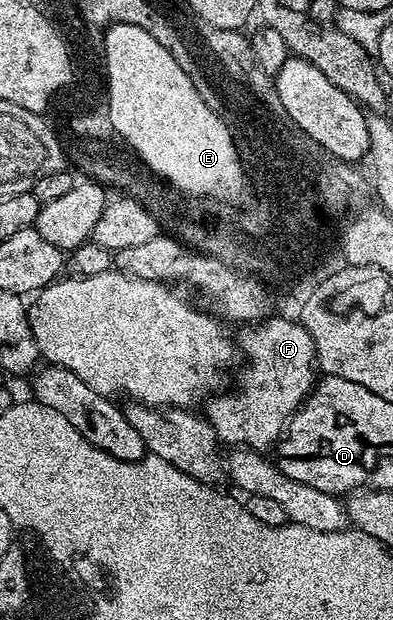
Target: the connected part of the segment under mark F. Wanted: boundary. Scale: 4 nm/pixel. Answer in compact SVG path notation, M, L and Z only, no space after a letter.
M271 315L243 329L246 330L236 337L237 348L247 357L242 389L211 396L205 402L204 416L223 446L270 451L283 436L290 416L301 407L316 384L314 344L312 335L308 335L298 319L289 321L286 317Z

